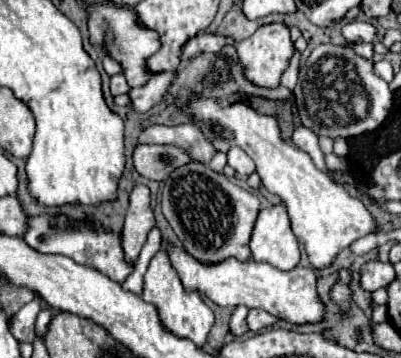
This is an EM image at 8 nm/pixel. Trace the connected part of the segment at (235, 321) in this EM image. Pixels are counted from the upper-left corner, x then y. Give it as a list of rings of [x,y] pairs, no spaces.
[[[237,306],[237,310],[233,312],[231,316],[231,322],[229,322],[229,332],[233,336],[245,336],[249,330],[247,330],[247,324],[245,324],[245,316],[247,316],[249,308],[247,306]]]

